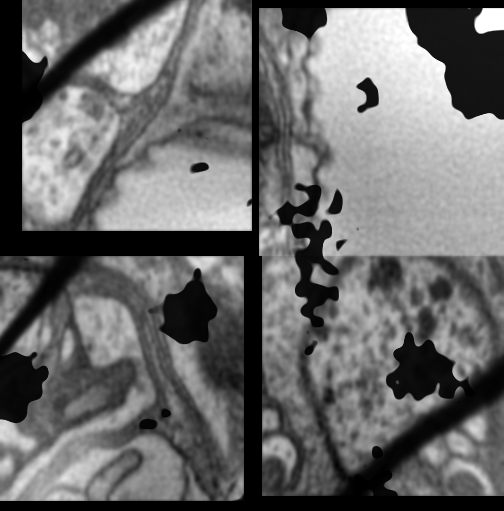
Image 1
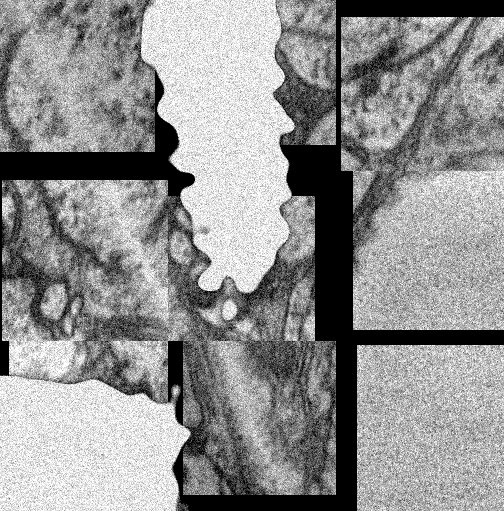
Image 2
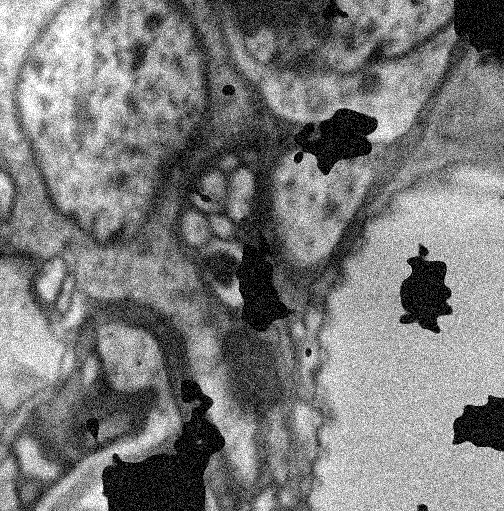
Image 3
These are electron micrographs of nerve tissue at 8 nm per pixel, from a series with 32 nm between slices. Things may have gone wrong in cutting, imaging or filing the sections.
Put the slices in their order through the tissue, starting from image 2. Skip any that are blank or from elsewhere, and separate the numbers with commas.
2, 3, 1

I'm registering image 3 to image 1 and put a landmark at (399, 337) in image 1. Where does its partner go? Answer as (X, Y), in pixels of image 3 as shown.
(110, 67)

